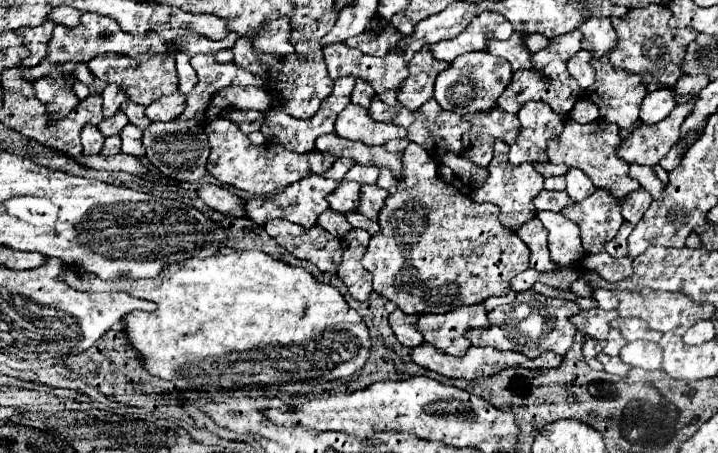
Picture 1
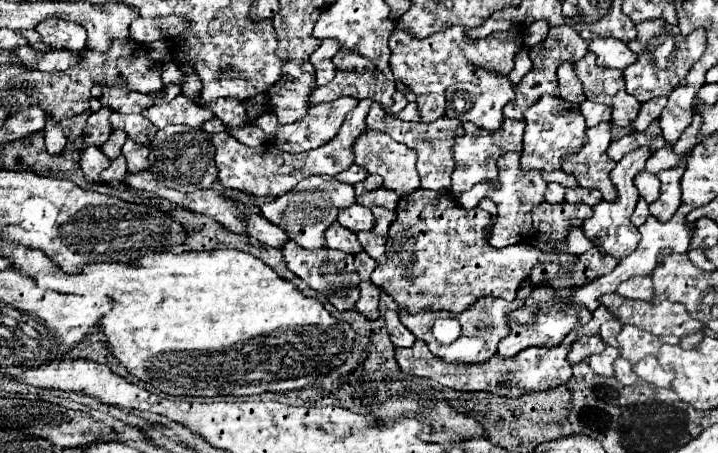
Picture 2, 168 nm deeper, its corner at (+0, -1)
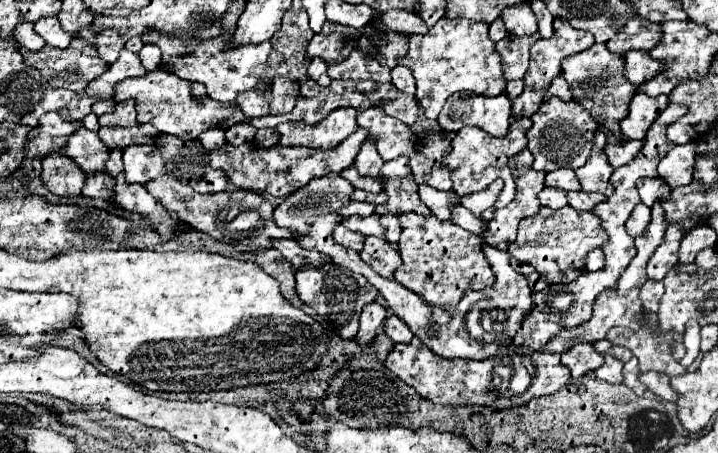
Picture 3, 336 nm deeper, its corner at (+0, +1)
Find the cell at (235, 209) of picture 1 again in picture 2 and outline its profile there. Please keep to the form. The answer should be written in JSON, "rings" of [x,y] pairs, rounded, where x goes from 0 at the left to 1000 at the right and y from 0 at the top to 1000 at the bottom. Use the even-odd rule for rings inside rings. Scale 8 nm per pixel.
{"rings":[[[347,477],[347,494],[344,499],[344,517],[358,525],[361,534],[380,543],[380,547],[391,547],[394,534],[403,525],[397,517],[397,508],[386,503],[383,494],[377,494],[375,486],[369,486],[366,477]]]}

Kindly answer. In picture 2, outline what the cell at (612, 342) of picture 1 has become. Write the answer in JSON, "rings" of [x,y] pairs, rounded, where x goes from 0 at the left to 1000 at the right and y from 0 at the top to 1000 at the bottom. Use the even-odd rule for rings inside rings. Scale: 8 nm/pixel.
{"rings":[[[868,720],[868,728],[859,737],[859,755],[865,764],[865,786],[873,790],[879,804],[884,804],[901,781],[915,786],[921,764],[921,755],[909,737],[882,720]]]}

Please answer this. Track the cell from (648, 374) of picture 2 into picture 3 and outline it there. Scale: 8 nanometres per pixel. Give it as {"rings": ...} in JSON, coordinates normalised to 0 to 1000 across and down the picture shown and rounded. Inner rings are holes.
{"rings":[[[898,821],[890,830],[890,839],[915,874],[921,874],[929,887],[943,887],[943,865],[932,848],[932,830],[915,826],[915,821]]]}

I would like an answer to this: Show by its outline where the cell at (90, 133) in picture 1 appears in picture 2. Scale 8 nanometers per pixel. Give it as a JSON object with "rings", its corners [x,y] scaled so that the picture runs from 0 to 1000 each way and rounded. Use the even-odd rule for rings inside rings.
{"rings":[[[124,322],[113,336],[110,362],[113,362],[113,375],[124,402],[138,402],[138,384],[143,371],[152,366],[152,349],[143,340],[141,327]]]}

